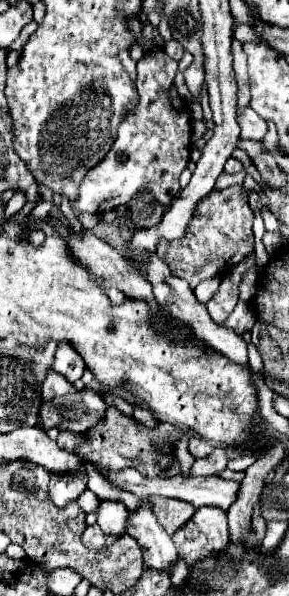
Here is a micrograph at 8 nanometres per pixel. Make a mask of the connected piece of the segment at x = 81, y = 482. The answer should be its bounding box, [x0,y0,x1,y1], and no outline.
[48,473,86,507]

